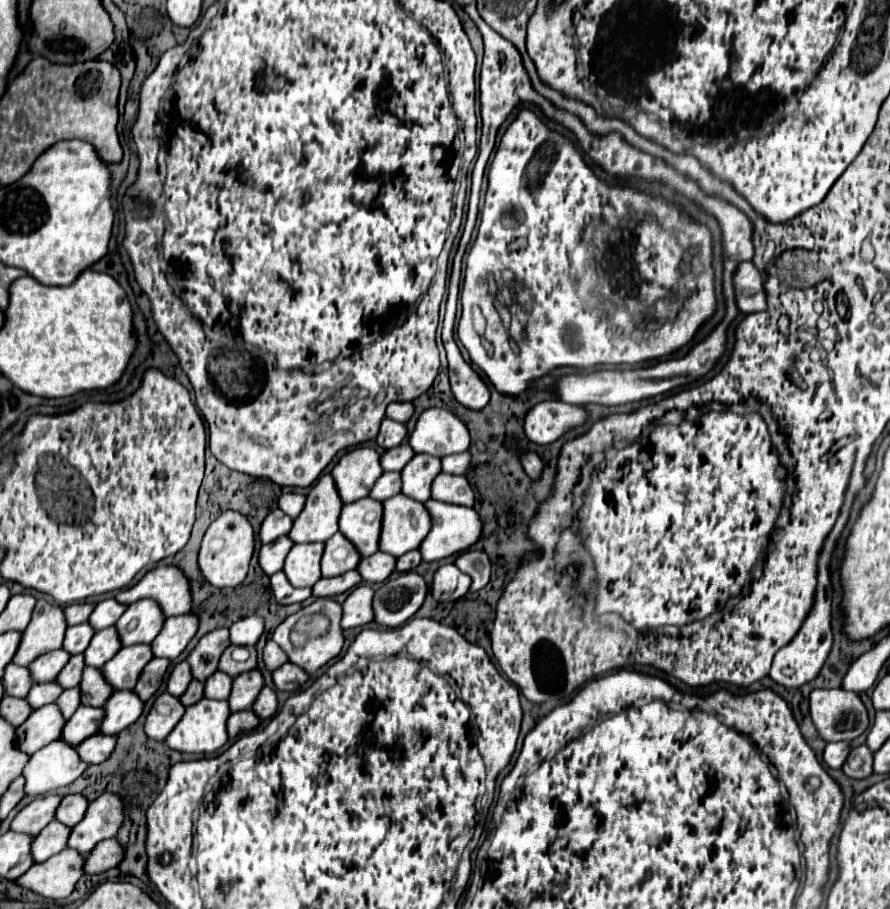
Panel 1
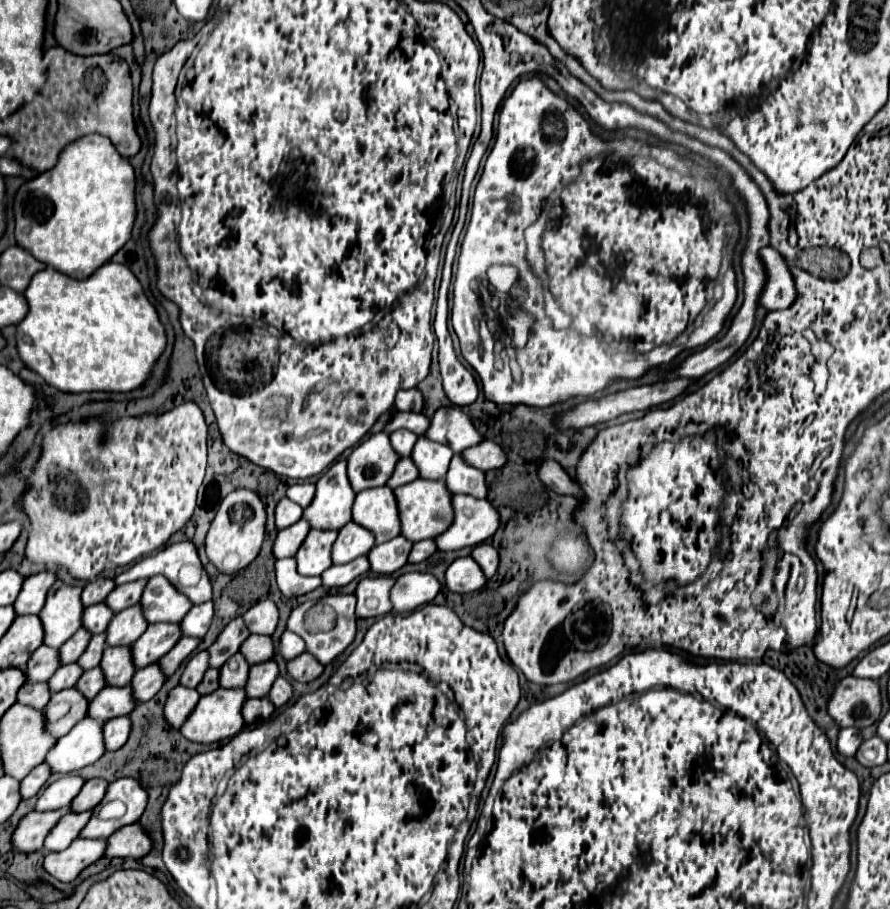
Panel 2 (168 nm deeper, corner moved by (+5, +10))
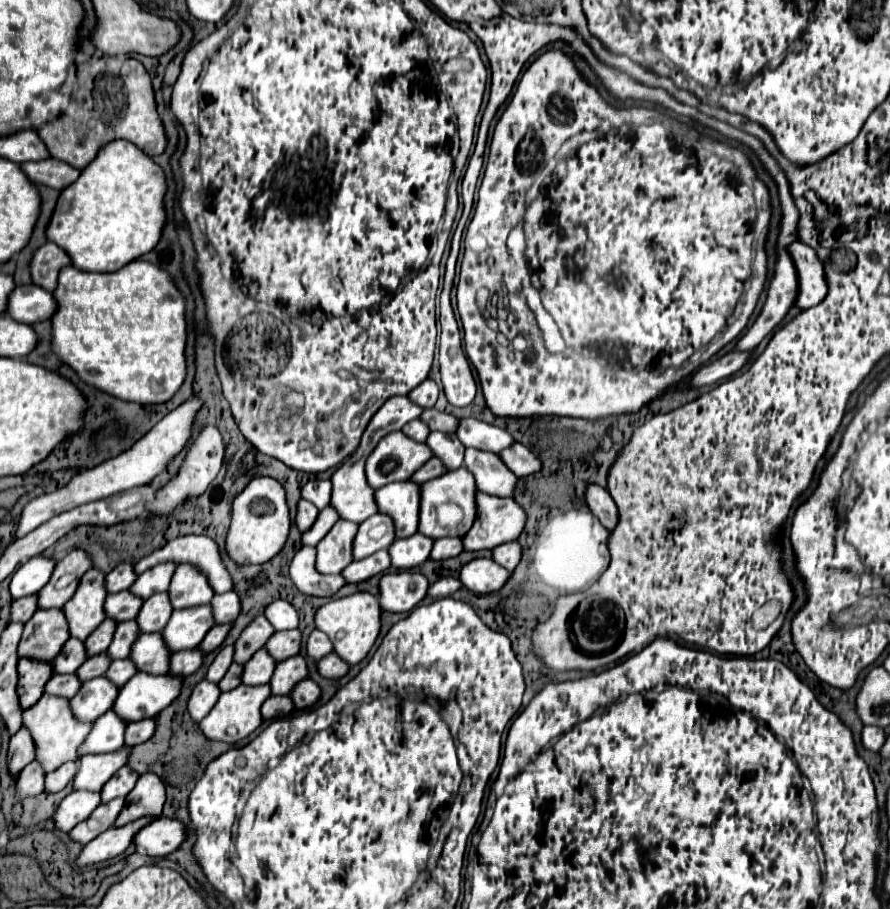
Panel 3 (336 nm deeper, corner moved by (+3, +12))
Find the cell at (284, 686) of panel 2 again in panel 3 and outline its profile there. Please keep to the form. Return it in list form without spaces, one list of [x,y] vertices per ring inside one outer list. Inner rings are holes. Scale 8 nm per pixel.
[[[303,680],[303,682],[299,682],[293,690],[291,690],[291,694],[289,694],[289,698],[293,700],[293,704],[297,706],[297,708],[309,708],[311,704],[315,704],[315,700],[321,696],[321,690],[319,690],[319,686],[313,682],[313,680]]]

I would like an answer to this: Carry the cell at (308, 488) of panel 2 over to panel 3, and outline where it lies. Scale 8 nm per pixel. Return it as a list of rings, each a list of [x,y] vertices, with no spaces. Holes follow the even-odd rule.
[[[311,478],[311,480],[301,488],[301,498],[303,498],[303,500],[309,500],[309,502],[315,504],[319,510],[323,510],[325,506],[329,506],[331,482],[329,482],[329,480],[315,480],[315,478]]]

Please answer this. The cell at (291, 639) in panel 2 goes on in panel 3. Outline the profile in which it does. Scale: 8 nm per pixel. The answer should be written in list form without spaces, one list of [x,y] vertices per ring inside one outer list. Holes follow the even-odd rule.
[[[313,630],[313,632],[309,634],[307,642],[305,642],[305,652],[307,652],[309,658],[319,660],[319,658],[323,658],[325,654],[331,652],[331,640],[329,640],[323,632]]]

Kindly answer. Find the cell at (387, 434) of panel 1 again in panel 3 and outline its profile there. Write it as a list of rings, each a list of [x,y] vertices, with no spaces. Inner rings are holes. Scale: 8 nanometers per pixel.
[[[435,408],[425,410],[425,412],[419,416],[419,420],[425,422],[431,430],[443,430],[443,432],[455,432],[455,422],[457,422],[455,416],[445,414],[445,412],[439,412],[439,410],[435,410]]]

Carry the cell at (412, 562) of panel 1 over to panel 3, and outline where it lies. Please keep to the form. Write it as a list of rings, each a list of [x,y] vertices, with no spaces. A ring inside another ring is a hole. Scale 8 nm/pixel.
[[[439,538],[433,542],[431,548],[431,560],[445,560],[445,558],[453,558],[463,550],[461,546],[461,538]]]

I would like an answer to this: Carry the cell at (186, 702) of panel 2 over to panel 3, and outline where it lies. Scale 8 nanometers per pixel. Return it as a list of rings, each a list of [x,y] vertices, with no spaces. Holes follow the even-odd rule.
[[[201,680],[201,682],[193,688],[193,692],[191,692],[191,696],[189,696],[189,702],[187,702],[187,712],[189,712],[191,720],[193,720],[193,722],[203,720],[203,718],[209,714],[211,706],[215,706],[219,694],[221,694],[221,692],[219,692],[217,684],[211,684],[211,682],[207,682],[207,680]]]

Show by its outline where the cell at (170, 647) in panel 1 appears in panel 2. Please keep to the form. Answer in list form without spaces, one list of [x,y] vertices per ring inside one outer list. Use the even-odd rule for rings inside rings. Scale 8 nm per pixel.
[[[203,602],[203,604],[197,604],[179,624],[181,624],[181,630],[183,630],[183,636],[199,636],[203,638],[213,622],[213,602]]]

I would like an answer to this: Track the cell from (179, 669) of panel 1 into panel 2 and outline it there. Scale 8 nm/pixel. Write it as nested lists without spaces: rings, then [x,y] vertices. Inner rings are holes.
[[[195,652],[189,658],[189,662],[185,664],[185,672],[181,676],[181,684],[189,686],[189,688],[195,688],[203,680],[207,668],[209,668],[209,652]]]

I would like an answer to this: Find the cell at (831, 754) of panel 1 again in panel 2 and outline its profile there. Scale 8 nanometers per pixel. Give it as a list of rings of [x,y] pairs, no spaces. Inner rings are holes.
[[[843,728],[839,732],[839,742],[837,742],[837,748],[841,754],[845,756],[855,756],[857,748],[861,746],[861,734],[857,728]]]

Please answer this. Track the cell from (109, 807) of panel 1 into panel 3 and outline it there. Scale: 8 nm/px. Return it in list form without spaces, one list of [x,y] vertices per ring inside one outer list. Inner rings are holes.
[[[141,774],[135,788],[127,794],[127,804],[119,812],[113,826],[125,826],[139,818],[157,818],[165,802],[165,786],[155,774]]]

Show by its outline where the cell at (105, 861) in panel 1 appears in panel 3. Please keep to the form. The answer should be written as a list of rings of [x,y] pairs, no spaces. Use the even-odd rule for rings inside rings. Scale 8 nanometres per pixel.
[[[155,818],[133,836],[135,848],[145,848],[147,856],[167,856],[185,840],[185,828],[171,818]]]

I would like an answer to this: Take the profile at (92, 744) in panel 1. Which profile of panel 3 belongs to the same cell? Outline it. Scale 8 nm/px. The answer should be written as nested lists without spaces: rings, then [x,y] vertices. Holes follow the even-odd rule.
[[[151,718],[139,720],[139,722],[129,722],[127,730],[125,730],[125,746],[137,746],[141,742],[145,742],[155,730],[155,724]]]

